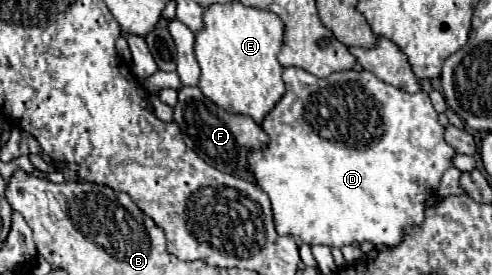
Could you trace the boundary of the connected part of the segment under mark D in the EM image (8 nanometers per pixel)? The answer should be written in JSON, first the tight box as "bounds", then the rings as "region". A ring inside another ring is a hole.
{"bounds":[247,67,455,247],"region":[[[287,67],[283,71],[283,81],[285,81],[285,95],[279,99],[279,103],[271,109],[271,113],[263,119],[261,129],[269,135],[269,143],[261,149],[249,151],[247,163],[249,169],[253,171],[257,185],[267,193],[271,207],[273,207],[273,217],[275,217],[275,229],[281,235],[293,235],[301,239],[307,245],[327,245],[327,247],[345,247],[351,243],[363,243],[371,241],[375,247],[395,247],[401,243],[403,237],[403,227],[405,225],[419,225],[423,221],[423,209],[425,201],[431,195],[431,191],[437,189],[439,179],[445,169],[451,167],[451,157],[455,155],[455,149],[449,147],[443,139],[443,127],[437,121],[437,113],[429,101],[429,95],[419,91],[415,95],[405,93],[393,85],[383,83],[377,79],[371,71],[339,71],[331,73],[325,79],[317,79],[315,75],[299,69],[299,67]]]}

